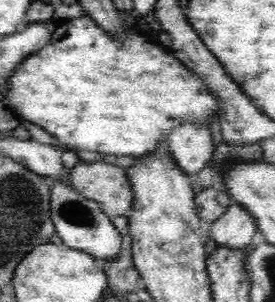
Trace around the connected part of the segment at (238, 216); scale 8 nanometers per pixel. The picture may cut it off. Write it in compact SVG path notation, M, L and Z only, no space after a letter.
M232 203L220 218L208 226L206 240L210 240L217 250L242 252L251 246L256 234L253 220Z

